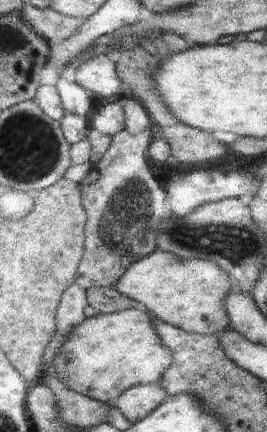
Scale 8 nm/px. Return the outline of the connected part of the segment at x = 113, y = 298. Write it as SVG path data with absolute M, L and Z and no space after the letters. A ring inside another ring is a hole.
M112 286L87 289L87 299L89 299L89 305L101 314L113 314L129 308L148 310L144 303L122 294Z

